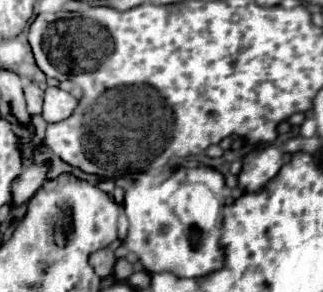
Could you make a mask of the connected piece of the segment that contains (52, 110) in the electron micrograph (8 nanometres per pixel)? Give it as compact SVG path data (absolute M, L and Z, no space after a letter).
M59 87L45 89L45 105L43 105L43 119L47 123L59 123L67 119L77 107L77 99Z

